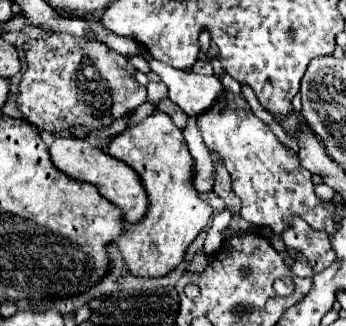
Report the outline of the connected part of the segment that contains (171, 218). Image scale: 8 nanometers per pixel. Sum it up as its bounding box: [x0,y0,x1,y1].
[106,110,212,276]

